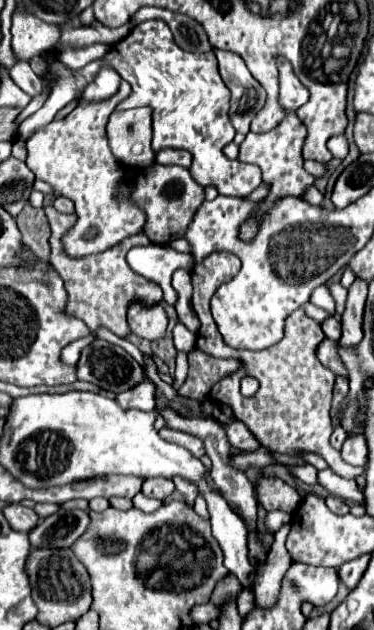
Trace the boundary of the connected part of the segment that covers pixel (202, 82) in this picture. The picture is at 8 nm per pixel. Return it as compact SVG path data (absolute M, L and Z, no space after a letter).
M149 20L135 26L125 40L111 46L109 52L89 62L83 70L73 72L71 68L59 64L59 60L49 62L47 70L55 76L51 94L47 102L31 114L19 126L19 138L27 140L33 132L47 126L59 108L67 106L69 102L79 98L79 88L85 88L95 74L103 68L113 68L123 80L129 80L131 94L117 104L121 108L135 108L135 106L149 106L153 108L153 150L159 152L163 148L181 148L191 152L193 164L189 168L193 180L201 186L217 186L219 194L225 196L247 196L251 194L261 182L261 170L255 164L245 164L238 159L231 160L223 154L223 148L233 142L235 130L229 122L229 92L219 76L217 60L213 52L207 54L191 54L181 50L169 26L163 20Z

